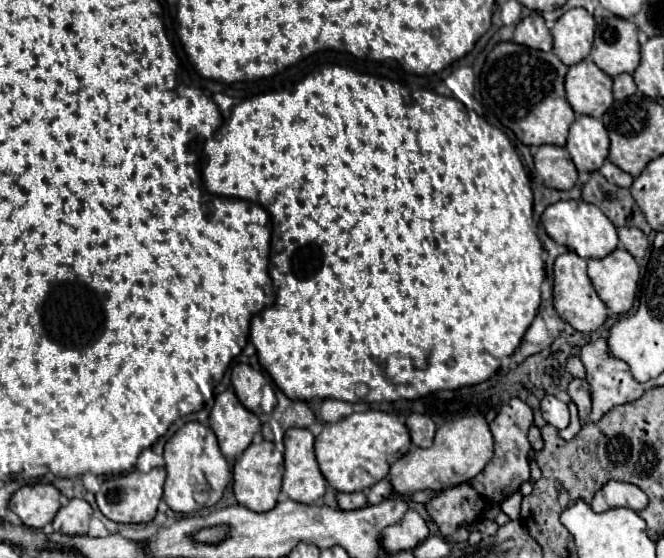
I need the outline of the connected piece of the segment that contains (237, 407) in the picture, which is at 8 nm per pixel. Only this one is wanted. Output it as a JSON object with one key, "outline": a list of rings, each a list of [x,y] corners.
{"outline":[[[233,390],[215,396],[215,403],[209,424],[217,434],[219,448],[227,458],[237,458],[253,442],[253,436],[259,432],[259,418],[243,408]]]}

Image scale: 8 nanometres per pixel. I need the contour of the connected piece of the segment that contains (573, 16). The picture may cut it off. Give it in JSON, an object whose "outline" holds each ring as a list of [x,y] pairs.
{"outline":[[[585,8],[567,10],[553,26],[553,54],[573,66],[585,60],[595,38],[595,20]]]}

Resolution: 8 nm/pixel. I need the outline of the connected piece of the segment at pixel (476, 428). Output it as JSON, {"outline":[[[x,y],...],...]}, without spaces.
{"outline":[[[465,416],[439,426],[431,448],[411,448],[389,470],[395,494],[411,496],[419,490],[443,490],[477,476],[493,456],[493,438],[483,416]]]}

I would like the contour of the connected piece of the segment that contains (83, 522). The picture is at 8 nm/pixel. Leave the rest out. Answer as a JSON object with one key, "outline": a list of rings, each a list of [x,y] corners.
{"outline":[[[73,498],[73,500],[69,500],[67,506],[63,506],[57,512],[57,516],[53,520],[53,528],[67,536],[85,536],[89,530],[91,514],[93,514],[93,510],[87,500]]]}

